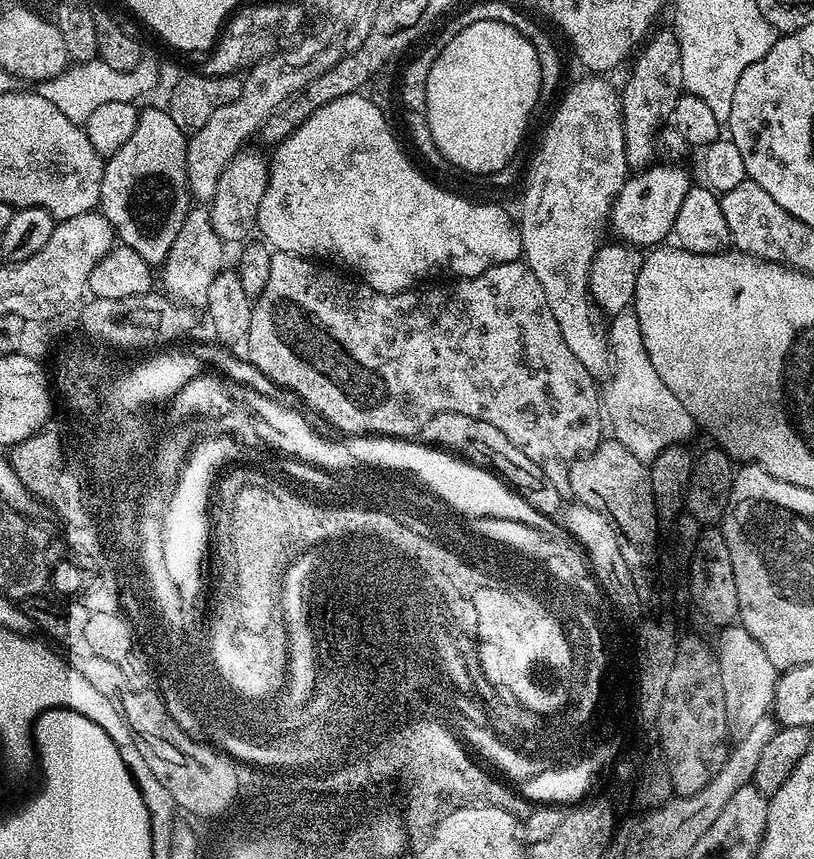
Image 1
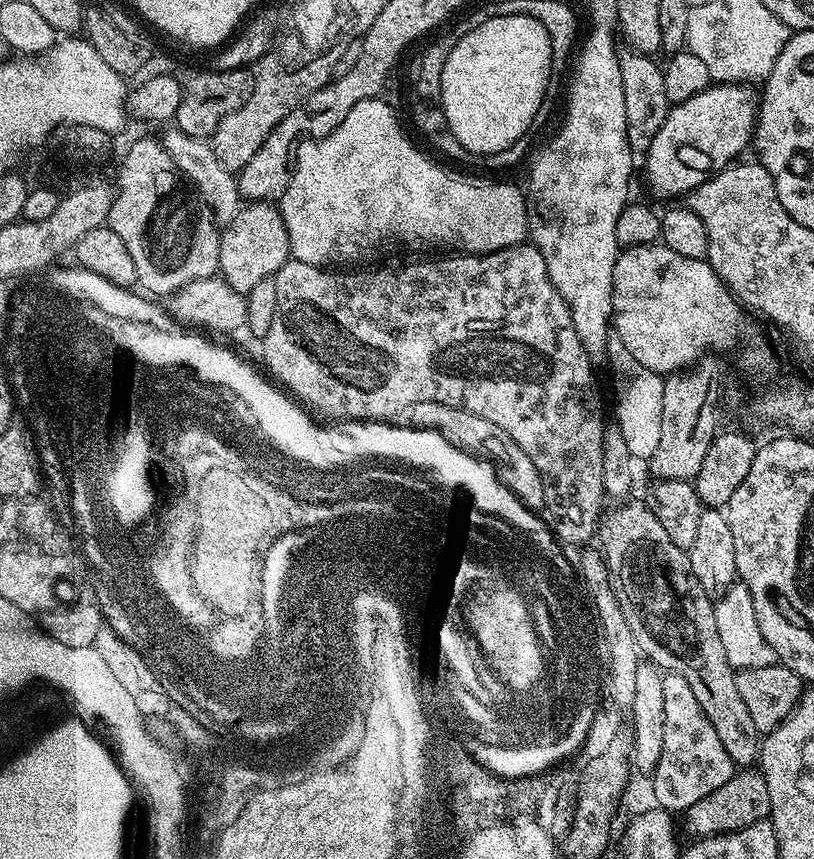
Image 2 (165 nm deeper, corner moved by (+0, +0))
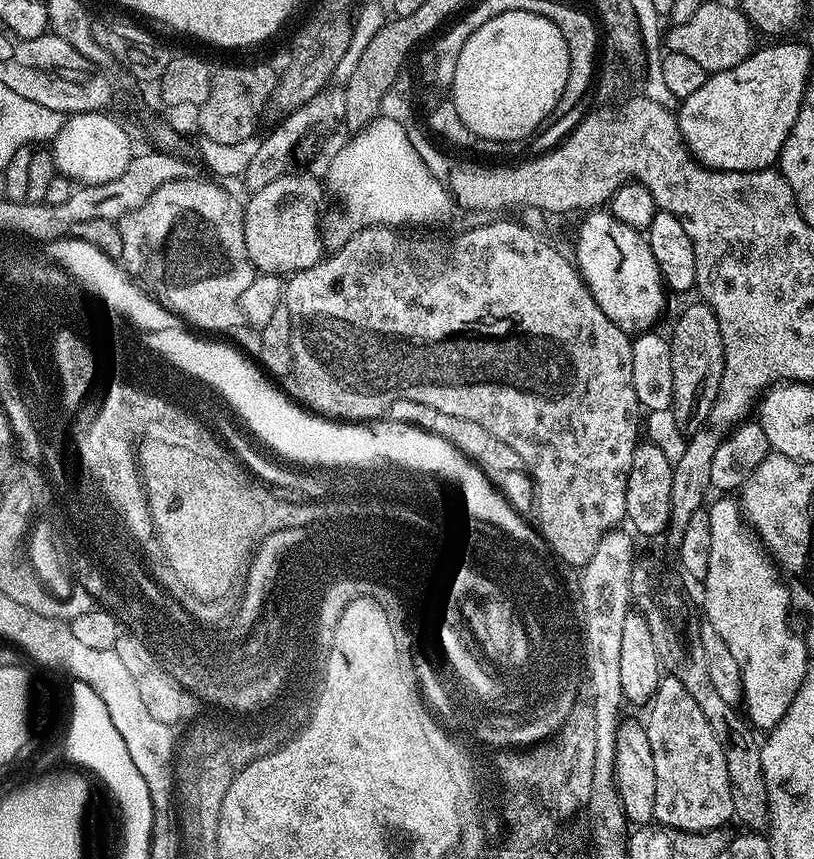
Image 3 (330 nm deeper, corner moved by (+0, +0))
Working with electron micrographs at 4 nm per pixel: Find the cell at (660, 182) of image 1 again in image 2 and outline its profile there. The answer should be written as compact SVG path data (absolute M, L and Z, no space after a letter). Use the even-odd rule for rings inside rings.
M713 83L706 90L686 98L686 102L671 105L668 117L660 129L647 141L648 153L644 156L644 172L648 175L648 188L656 196L668 200L671 196L687 197L689 192L696 191L702 182L711 176L717 176L723 168L729 167L752 143L752 133L756 126L756 109L758 92L747 83Z

